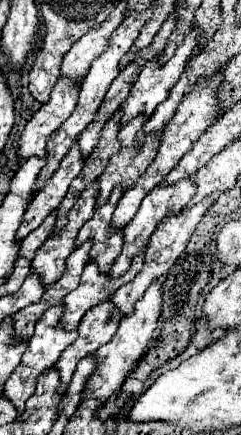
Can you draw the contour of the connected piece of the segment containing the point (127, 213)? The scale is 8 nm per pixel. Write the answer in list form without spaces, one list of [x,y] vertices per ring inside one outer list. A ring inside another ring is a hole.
[[[218,72],[218,74],[216,74],[214,78],[210,78],[208,82],[198,80],[198,86],[194,86],[192,92],[186,94],[186,98],[182,100],[182,104],[178,106],[178,110],[174,112],[172,120],[166,124],[166,128],[164,128],[164,132],[162,132],[160,146],[158,146],[158,152],[156,152],[152,164],[146,168],[146,172],[140,176],[140,180],[134,184],[134,188],[132,188],[132,190],[126,190],[124,196],[120,198],[120,202],[118,202],[116,210],[114,210],[114,216],[112,216],[112,224],[110,224],[112,232],[122,230],[122,228],[134,218],[134,214],[136,214],[138,208],[140,208],[142,198],[144,198],[150,190],[154,190],[154,186],[160,186],[160,184],[164,182],[164,176],[180,162],[182,154],[186,154],[186,152],[190,150],[190,146],[194,146],[194,142],[200,138],[200,134],[214,122],[214,118],[216,118],[216,114],[218,114],[216,90],[218,90],[218,86],[222,84],[222,80],[224,80],[224,76],[222,76],[222,72]]]

